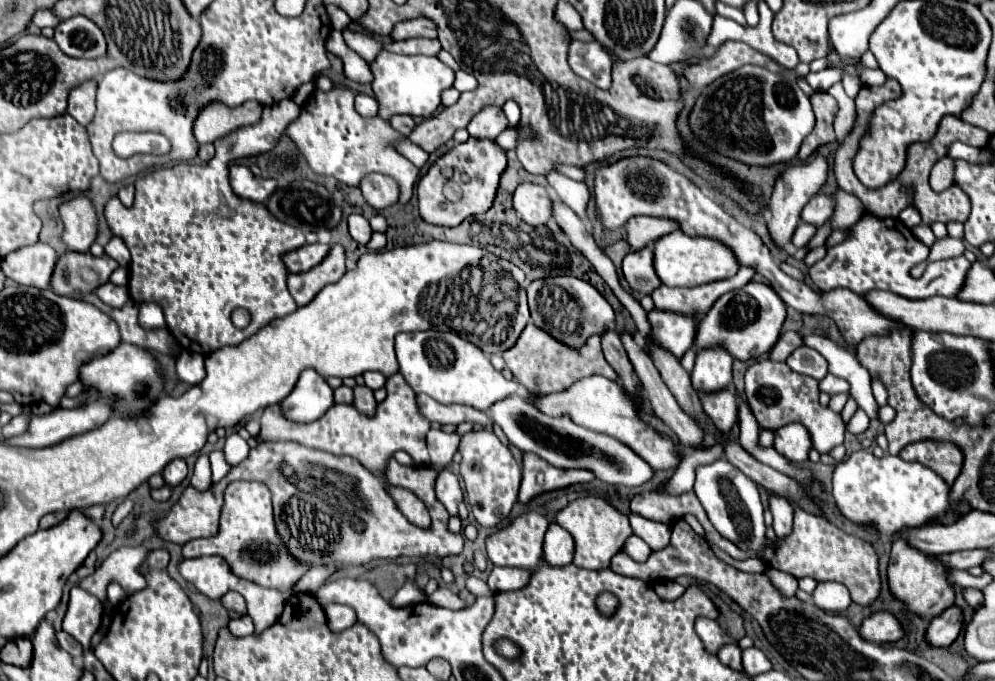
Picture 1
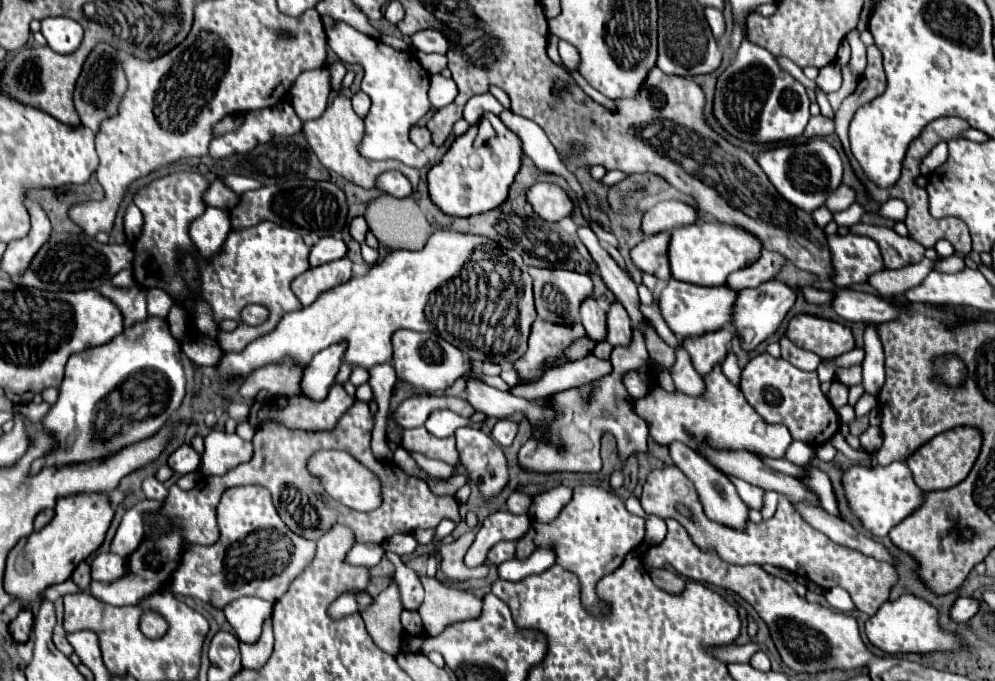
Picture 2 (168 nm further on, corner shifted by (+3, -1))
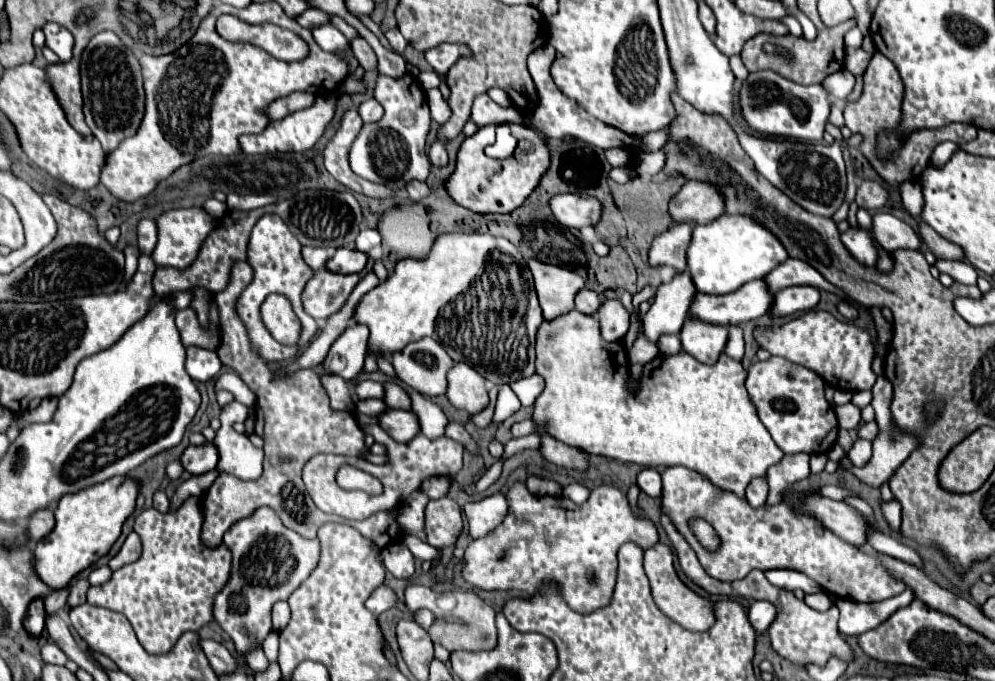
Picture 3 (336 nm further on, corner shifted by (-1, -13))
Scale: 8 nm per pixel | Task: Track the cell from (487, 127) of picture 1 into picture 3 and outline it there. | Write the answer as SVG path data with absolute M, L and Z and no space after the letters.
M481 94L475 98L473 102L473 114L471 120L481 128L487 124L525 124L523 116L517 110L511 108L503 108L499 104L495 104L487 94Z

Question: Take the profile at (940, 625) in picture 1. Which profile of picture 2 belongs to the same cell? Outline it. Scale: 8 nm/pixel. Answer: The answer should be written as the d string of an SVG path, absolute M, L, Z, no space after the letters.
M957 598L957 602L951 608L951 618L957 622L967 622L979 612L979 600L975 598Z

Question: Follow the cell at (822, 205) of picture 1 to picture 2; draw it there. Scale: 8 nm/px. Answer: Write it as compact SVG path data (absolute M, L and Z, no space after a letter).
M841 184L825 202L825 206L831 210L831 212L837 212L837 210L845 210L849 208L857 198L857 192L851 188L851 186L845 186Z

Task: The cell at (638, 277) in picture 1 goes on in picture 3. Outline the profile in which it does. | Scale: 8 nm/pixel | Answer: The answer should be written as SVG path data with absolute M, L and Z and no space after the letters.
M673 224L669 230L659 234L653 240L649 250L649 264L655 266L673 266L677 274L685 272L685 250L689 246L689 224Z

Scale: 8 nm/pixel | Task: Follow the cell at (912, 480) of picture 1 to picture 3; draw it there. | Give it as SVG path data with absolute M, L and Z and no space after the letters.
M897 498L893 500L881 500L881 510L883 510L883 516L889 524L891 530L899 530L901 526L901 504Z

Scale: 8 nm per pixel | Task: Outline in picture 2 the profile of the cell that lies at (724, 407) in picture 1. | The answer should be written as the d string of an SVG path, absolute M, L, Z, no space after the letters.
M683 346L675 348L675 364L669 368L669 372L677 390L685 394L697 394L697 396L703 392L703 380L695 372L691 358Z

